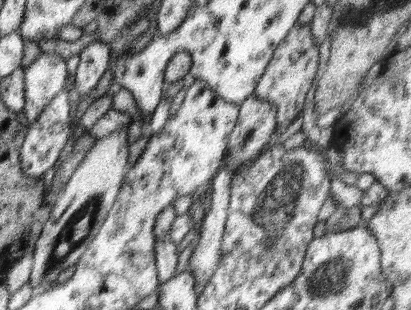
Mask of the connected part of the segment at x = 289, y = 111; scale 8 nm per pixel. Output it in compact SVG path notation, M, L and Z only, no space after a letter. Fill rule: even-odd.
M298 25L291 28L288 36L278 44L270 58L269 64L263 71L262 77L257 81L254 96L262 102L274 104L277 109L276 134L280 135L285 129L301 115L305 99L312 87L312 80L318 69L319 46L312 38L310 25Z

